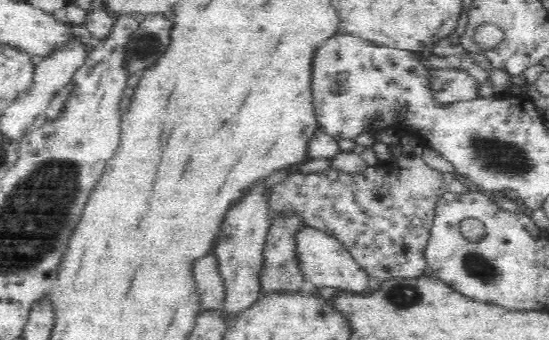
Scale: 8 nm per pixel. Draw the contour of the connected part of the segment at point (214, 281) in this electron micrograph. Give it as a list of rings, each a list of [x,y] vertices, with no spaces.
[[[212,252],[194,262],[193,277],[201,296],[202,309],[214,311],[220,308],[225,288],[222,277],[219,276],[216,257]]]

